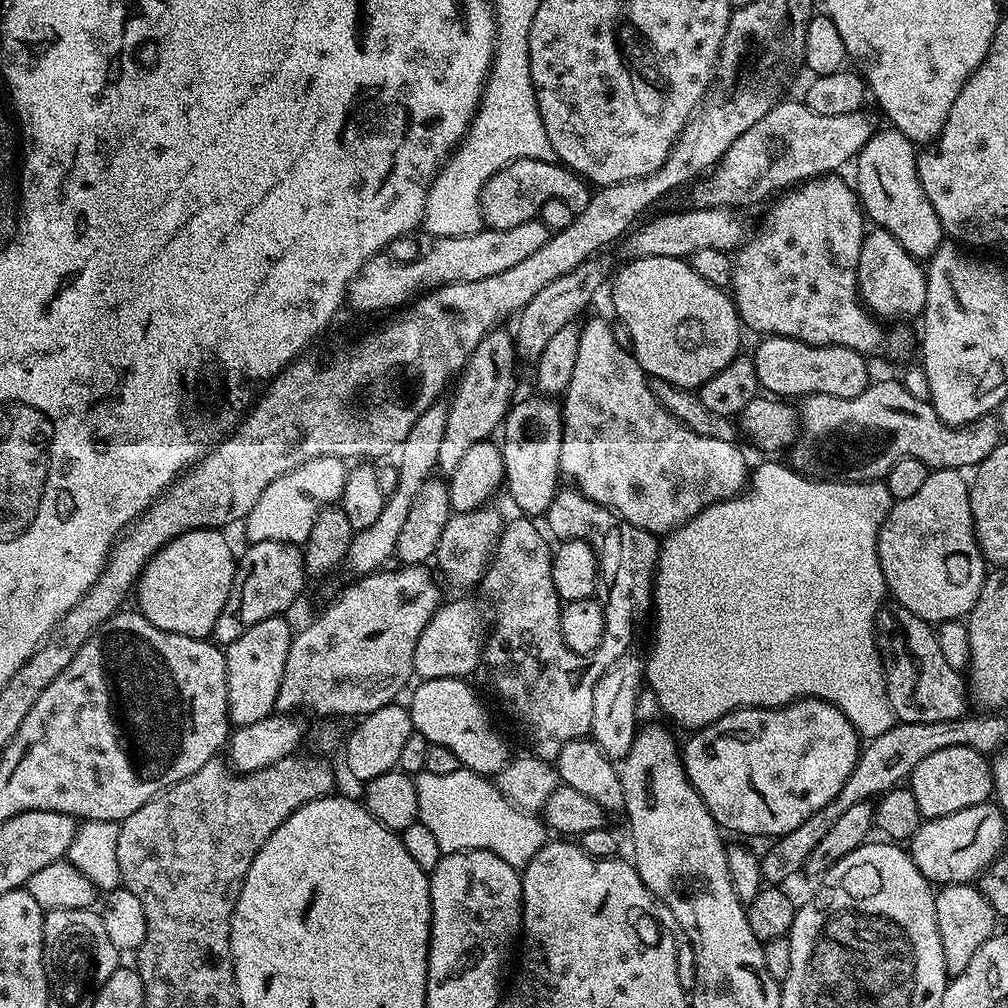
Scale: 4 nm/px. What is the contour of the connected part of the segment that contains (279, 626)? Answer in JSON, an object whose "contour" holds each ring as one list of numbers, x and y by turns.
{"contour":[[283,615,271,616,257,624,251,624,234,643,227,645,226,698,228,719,233,725,253,724,273,715,278,690,282,686,282,674,286,670,286,654,290,654,294,628,284,621]]}

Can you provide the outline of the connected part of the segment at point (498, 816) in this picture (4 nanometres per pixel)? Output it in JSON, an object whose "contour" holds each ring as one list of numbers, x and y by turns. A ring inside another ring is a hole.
{"contour":[[466,767,454,770,454,774,430,774,423,771,415,777,415,782,418,790,419,823,426,825,433,832,441,853,486,850,502,858,502,862,506,862,511,868,523,870,530,858,534,858,534,854,538,854,538,850,542,850,542,846,550,839,549,829,539,815,519,812,497,790,491,779,479,776]]}

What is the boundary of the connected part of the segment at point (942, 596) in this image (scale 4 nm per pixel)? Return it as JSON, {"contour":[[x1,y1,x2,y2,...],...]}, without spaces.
{"contour":[[938,468,929,471,925,483,913,497,897,500,879,530,876,549,882,566,884,584,897,600,900,608,908,609,916,617,931,624,967,617,978,600,988,573,969,506,969,481,959,469]]}

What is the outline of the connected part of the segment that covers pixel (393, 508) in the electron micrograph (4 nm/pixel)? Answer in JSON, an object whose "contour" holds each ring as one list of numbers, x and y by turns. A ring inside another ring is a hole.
{"contour":[[444,402,431,404,416,419,414,426,410,426,410,434,405,438,404,443,399,445,400,473,396,476,396,489,387,493,384,509,382,514,378,514,378,519,370,526,359,529,352,538,346,568,357,572,355,574,357,577,363,578,383,569,387,565,384,563,395,557,398,534,402,534,402,525,406,523,406,518,410,515,410,506,414,506,425,480,433,475,434,469,437,467,436,459,438,450,442,446,442,434,446,434,448,407,449,405]]}

